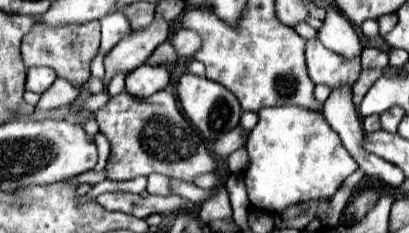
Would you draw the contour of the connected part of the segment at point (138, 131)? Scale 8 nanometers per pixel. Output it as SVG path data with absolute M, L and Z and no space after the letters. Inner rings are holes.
M167 89L147 99L121 91L97 111L97 125L111 143L107 177L113 181L127 181L151 173L193 181L199 173L211 173L217 169L217 159L203 145L199 133L181 115L175 95Z

